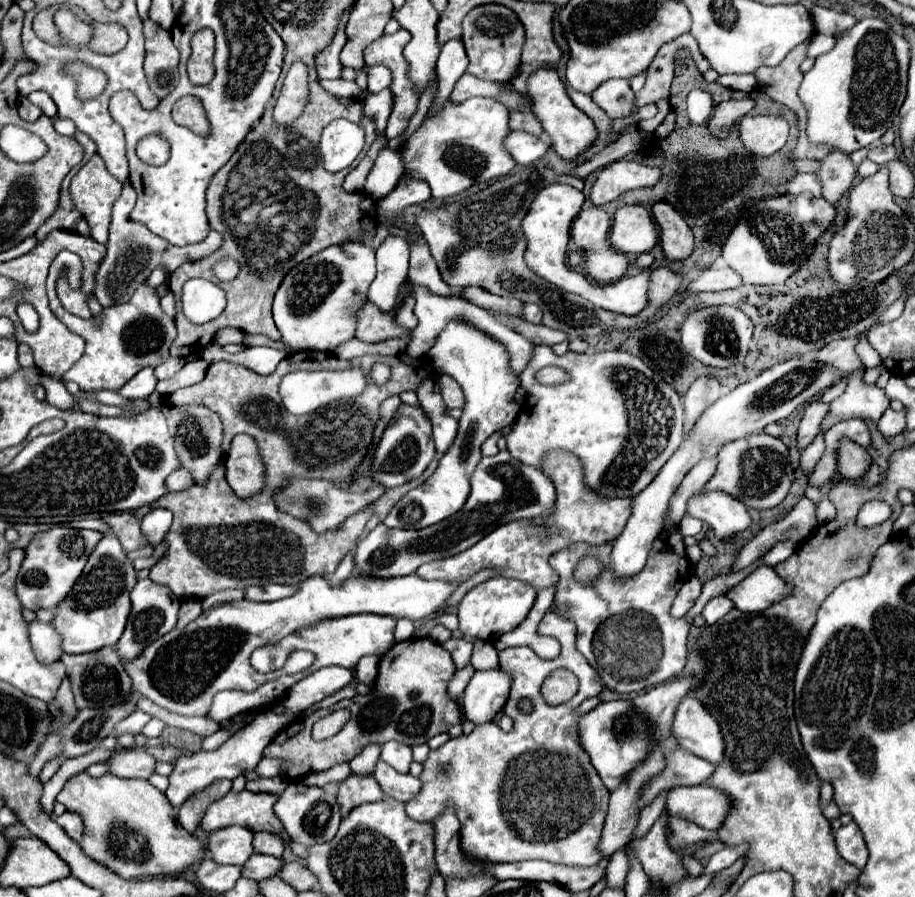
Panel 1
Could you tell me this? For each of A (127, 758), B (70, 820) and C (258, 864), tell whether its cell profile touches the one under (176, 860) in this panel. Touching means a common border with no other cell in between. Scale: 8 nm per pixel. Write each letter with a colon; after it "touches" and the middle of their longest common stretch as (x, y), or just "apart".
A: touches (127, 778)
B: touches (81, 821)
C: apart

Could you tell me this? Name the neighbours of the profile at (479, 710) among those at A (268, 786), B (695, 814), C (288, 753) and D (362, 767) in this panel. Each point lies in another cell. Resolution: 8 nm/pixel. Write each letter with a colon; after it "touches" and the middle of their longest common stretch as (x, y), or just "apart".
A: apart
B: apart
C: touches (461, 710)
D: apart

